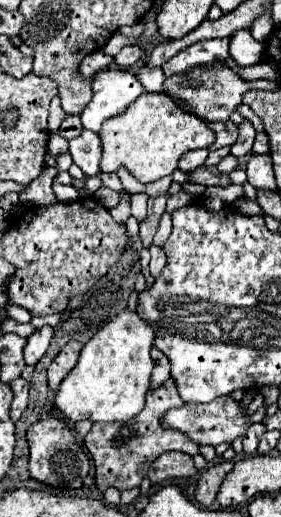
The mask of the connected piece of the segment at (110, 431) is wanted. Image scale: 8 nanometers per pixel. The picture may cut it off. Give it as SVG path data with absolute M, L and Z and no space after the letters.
M169 378L165 384L161 384L155 390L147 392L147 402L145 408L135 416L133 420L127 422L127 426L117 426L117 424L93 424L91 432L85 436L85 450L91 454L95 462L95 484L101 492L105 492L109 486L117 488L119 492L129 490L129 488L139 488L143 478L147 476L149 464L161 456L163 452L185 452L189 456L199 454L199 446L193 444L187 436L183 436L177 430L163 430L161 428L161 416L175 406L181 406L183 400L177 394L177 386Z

